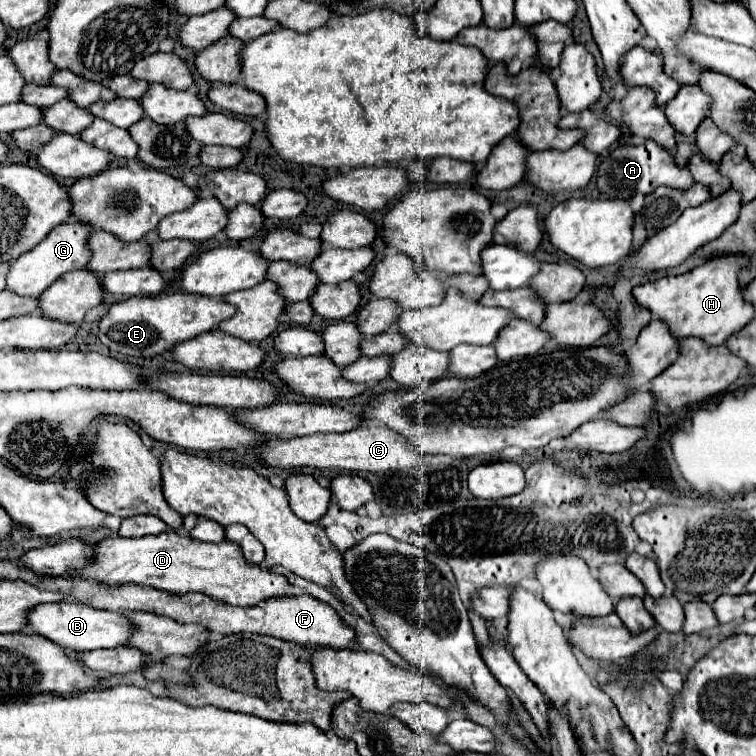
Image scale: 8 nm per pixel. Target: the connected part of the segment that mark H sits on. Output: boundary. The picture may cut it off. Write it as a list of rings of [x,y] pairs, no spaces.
[[[725,255],[695,267],[685,275],[667,275],[633,287],[635,301],[649,309],[659,321],[667,321],[675,337],[701,337],[707,345],[723,345],[725,339],[741,331],[753,317],[755,307],[743,299],[737,275],[747,263],[741,255]]]

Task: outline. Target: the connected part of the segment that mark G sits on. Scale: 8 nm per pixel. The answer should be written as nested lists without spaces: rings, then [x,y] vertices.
[[[71,223],[71,225],[57,225],[35,249],[23,253],[21,257],[13,259],[9,263],[7,273],[7,291],[21,295],[21,297],[39,297],[53,281],[57,281],[59,275],[75,269],[83,269],[83,265],[89,261],[89,249],[87,239],[91,235],[91,227],[83,223]]]

